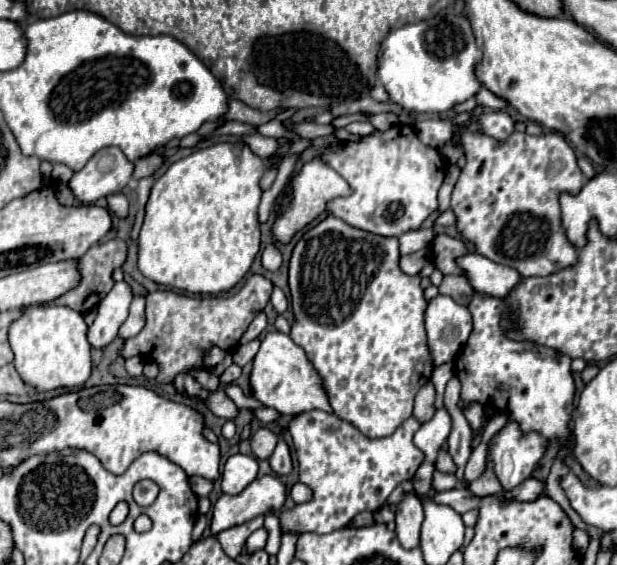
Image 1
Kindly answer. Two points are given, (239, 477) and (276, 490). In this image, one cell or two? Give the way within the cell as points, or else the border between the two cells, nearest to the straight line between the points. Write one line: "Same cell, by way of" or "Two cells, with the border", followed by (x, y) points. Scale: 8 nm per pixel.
Two cells, with the border (224, 493), (230, 495), (240, 494), (249, 484), (251, 484), (251, 482), (253, 482), (253, 480), (255, 480), (255, 478), (258, 478), (258, 475)

